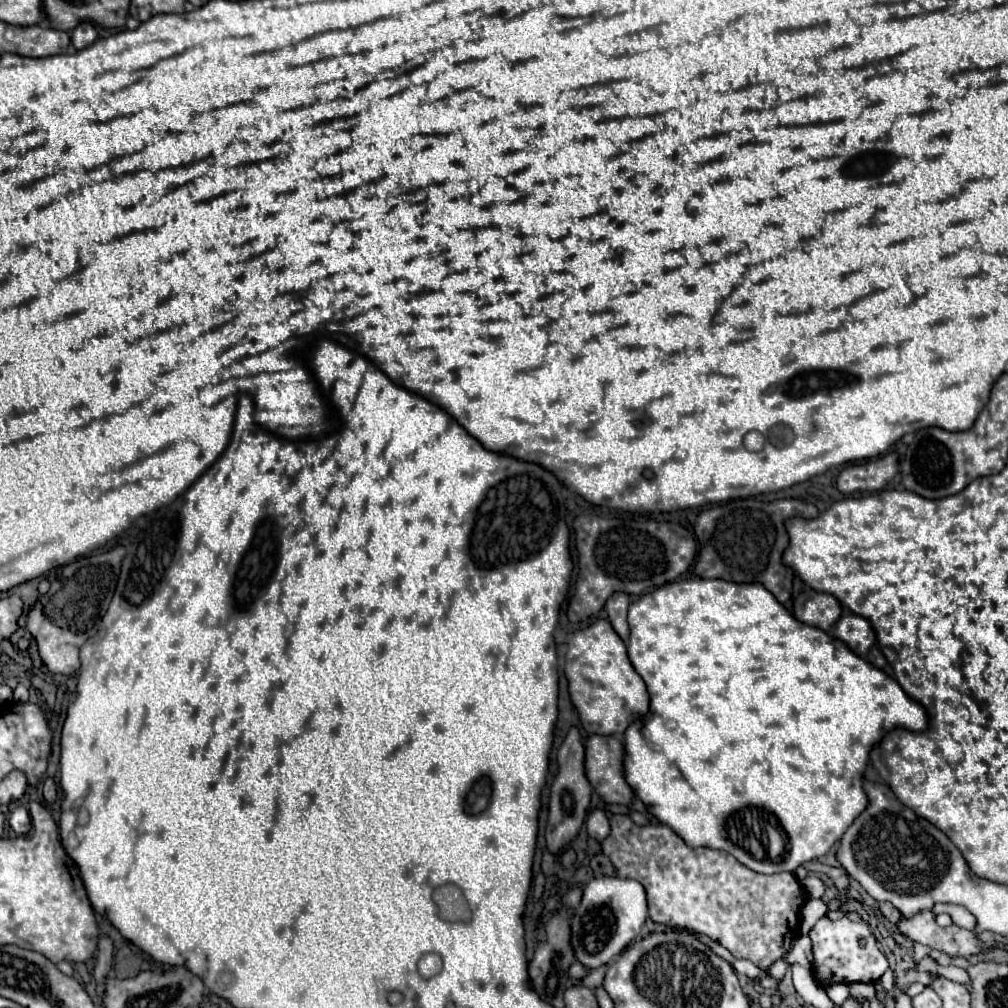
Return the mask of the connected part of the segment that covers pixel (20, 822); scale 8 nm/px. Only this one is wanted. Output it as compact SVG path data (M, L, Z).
M16 806L16 808L12 810L8 822L10 822L10 828L12 828L18 836L22 836L22 834L26 834L26 832L30 830L30 814L28 814L28 810L22 808L22 806Z

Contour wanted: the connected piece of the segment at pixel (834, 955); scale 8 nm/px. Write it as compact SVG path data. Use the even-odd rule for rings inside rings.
M854 900L846 902L844 912L846 910L858 912L864 922L856 924L856 922L850 922L846 916L842 916L840 920L830 920L828 916L824 916L810 930L812 950L814 950L814 976L816 976L816 980L822 986L830 984L830 982L852 982L852 980L856 980L860 968L862 966L866 968L868 962L880 960L880 968L882 968L882 952L878 948L876 938L872 936L872 930L870 930L870 924L868 924L868 916L862 912L860 904L854 902Z

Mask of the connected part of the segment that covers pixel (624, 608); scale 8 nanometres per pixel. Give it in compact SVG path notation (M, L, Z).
M624 592L612 594L606 602L608 620L624 642L628 642L628 606L630 606L630 598Z

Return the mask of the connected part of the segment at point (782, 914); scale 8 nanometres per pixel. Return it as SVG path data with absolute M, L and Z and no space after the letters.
M614 814L610 818L610 826L612 830L602 842L602 852L612 860L620 878L634 878L646 888L648 914L654 922L706 934L722 944L736 960L746 958L762 970L768 970L776 960L788 954L794 938L800 932L800 910L804 906L804 892L794 874L780 872L766 876L752 872L724 850L690 848L670 826L636 826L626 814Z

